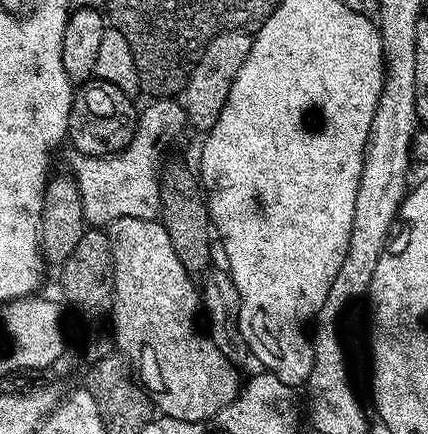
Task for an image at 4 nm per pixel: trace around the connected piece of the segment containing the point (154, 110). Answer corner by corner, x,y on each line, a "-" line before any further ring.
174,97
155,98
147,107
140,109
135,124
133,140
118,156
94,158
88,154
72,153
71,174
73,185
79,196
79,206
83,209
83,221
91,228
106,228
118,218
154,218
160,217
159,212
159,175
163,145
171,142
187,126
187,117
183,111
182,101

